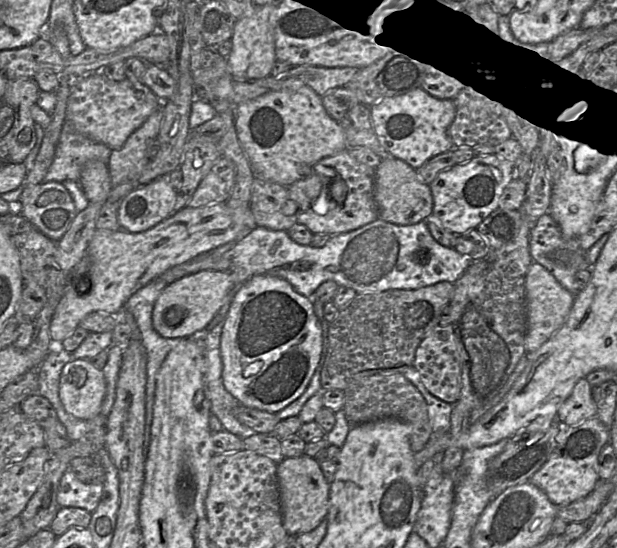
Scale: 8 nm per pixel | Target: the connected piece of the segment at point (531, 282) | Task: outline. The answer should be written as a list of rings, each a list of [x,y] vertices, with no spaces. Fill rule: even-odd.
[[[535,261],[532,262],[526,276],[526,353],[539,349],[565,323],[572,309],[574,297],[544,266]]]

